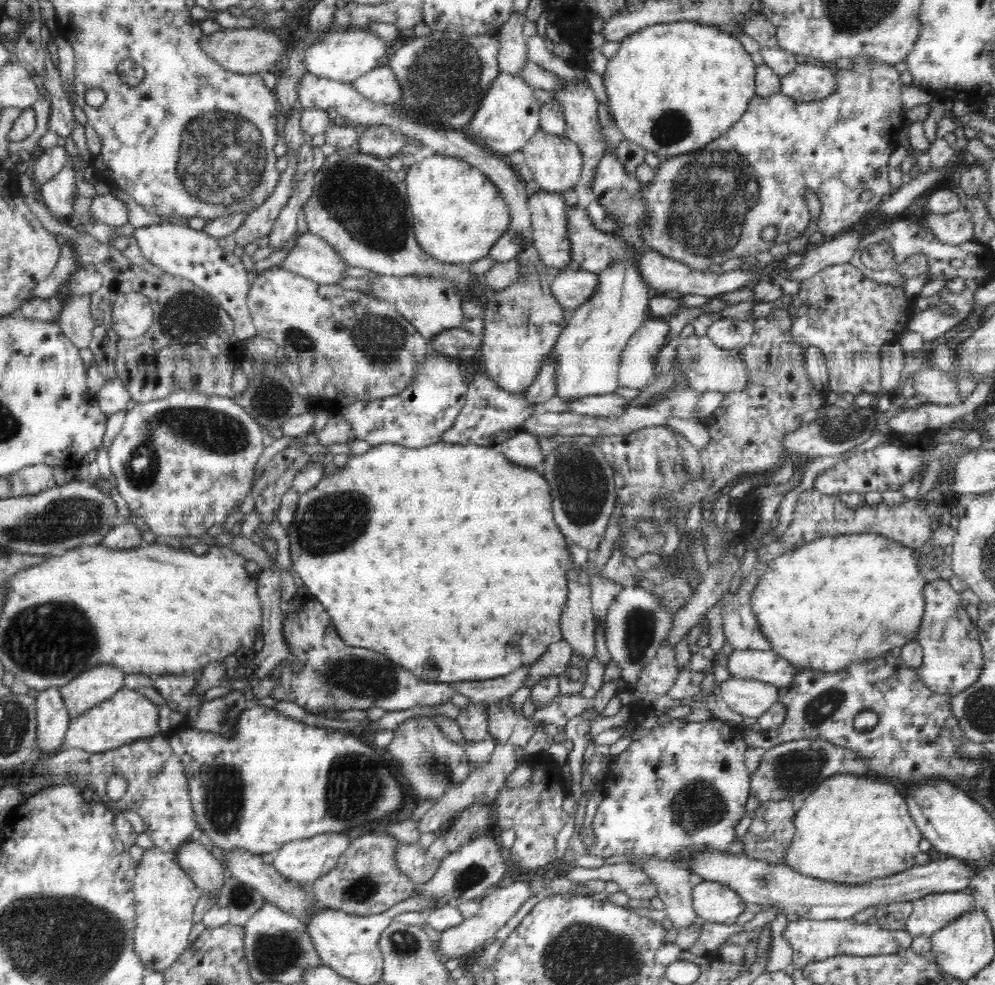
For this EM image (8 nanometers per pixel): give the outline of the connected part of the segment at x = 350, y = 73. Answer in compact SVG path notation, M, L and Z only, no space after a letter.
M362 28L354 31L332 31L326 33L323 39L304 47L301 52L301 59L310 74L352 83L356 78L360 78L360 76L370 72L372 69L388 64L390 58L386 54L388 48L378 35L363 31Z

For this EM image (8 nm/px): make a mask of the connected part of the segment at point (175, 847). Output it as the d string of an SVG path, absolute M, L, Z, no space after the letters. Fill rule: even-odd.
M164 734L152 738L136 739L130 744L106 752L91 753L80 748L64 748L51 754L45 762L47 784L71 784L83 780L94 792L94 802L104 803L110 809L134 811L144 821L144 833L152 839L155 847L164 852L176 854L196 838L199 832L193 816L184 765L174 754L169 739ZM112 776L120 776L128 782L127 790L121 800L113 802L105 792L106 782Z

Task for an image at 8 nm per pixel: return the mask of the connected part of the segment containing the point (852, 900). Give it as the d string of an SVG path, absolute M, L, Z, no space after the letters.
M683 850L672 860L686 862L690 873L701 876L704 881L713 881L732 889L748 904L760 904L784 908L785 912L796 912L799 918L810 920L846 920L870 906L892 904L892 902L915 901L930 894L954 892L968 887L978 874L974 867L957 858L937 859L929 864L916 865L906 872L886 878L873 879L862 884L834 883L803 876L784 864L754 860L743 854L729 854L720 850Z

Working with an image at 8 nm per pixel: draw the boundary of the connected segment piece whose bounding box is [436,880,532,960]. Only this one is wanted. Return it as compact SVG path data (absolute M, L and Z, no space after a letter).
M518 880L506 888L497 887L490 890L482 899L480 912L464 919L458 926L441 931L441 938L436 947L439 957L444 955L448 959L464 959L467 956L473 956L476 949L483 944L489 943L495 939L495 934L506 926L506 922L522 908L522 904L532 896L532 888L528 881Z

